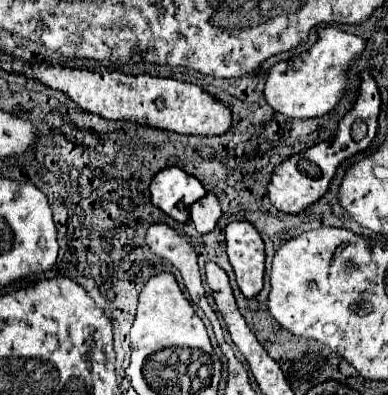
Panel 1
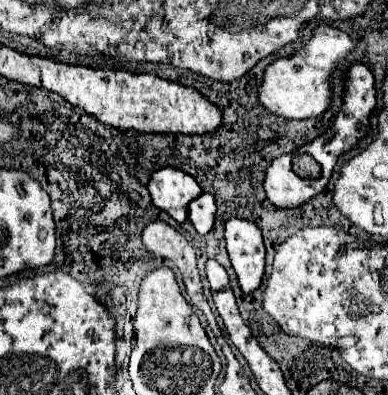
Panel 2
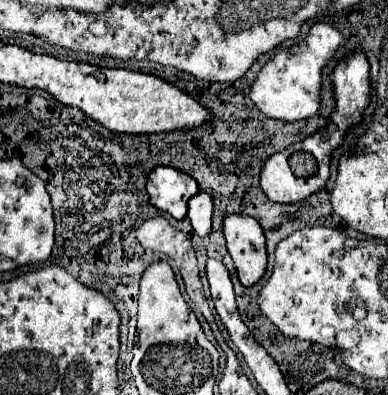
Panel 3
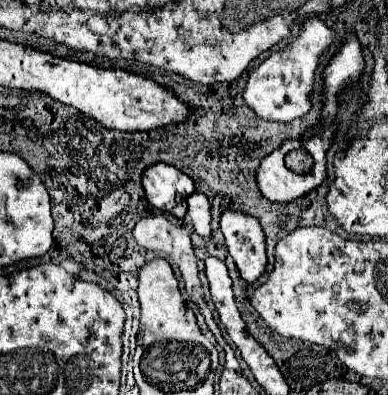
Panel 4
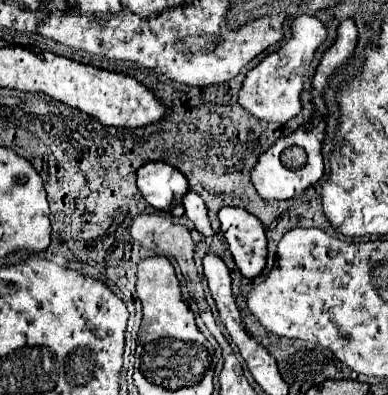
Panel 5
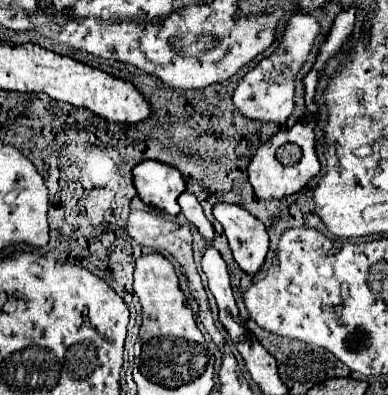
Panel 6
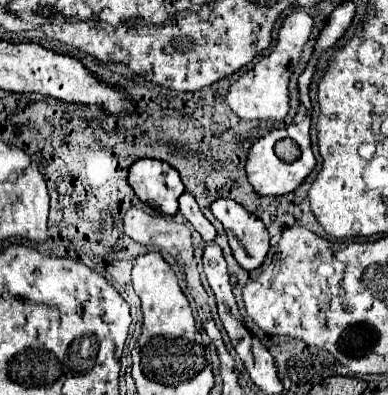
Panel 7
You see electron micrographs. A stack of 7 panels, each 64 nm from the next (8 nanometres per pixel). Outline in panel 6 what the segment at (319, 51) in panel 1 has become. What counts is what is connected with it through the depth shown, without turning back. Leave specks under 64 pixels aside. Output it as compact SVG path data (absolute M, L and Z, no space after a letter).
M294 14L284 30L284 38L276 52L264 60L258 62L256 68L252 68L236 86L232 94L234 106L248 116L250 120L260 122L274 122L284 124L288 116L294 112L294 76L298 74L300 66L306 62L310 46L318 34L320 26L314 16L310 14Z

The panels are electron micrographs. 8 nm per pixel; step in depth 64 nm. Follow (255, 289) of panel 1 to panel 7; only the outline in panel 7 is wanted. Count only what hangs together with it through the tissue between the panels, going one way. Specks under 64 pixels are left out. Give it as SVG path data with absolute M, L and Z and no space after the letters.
M230 198L212 202L212 214L226 230L236 262L248 272L256 270L264 262L270 248L268 230L262 220Z

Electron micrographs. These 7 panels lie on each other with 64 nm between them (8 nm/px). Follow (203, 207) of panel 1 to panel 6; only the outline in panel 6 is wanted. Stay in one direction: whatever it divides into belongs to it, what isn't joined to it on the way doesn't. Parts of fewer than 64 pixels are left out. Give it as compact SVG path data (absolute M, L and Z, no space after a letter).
M184 192L184 194L180 194L178 204L180 204L182 214L186 216L186 220L188 220L190 224L194 224L194 226L198 228L198 232L200 232L206 240L212 240L212 238L214 238L214 228L212 228L212 224L208 222L208 218L204 216L202 206L200 206L200 202L196 200L196 196L192 196L190 192Z

